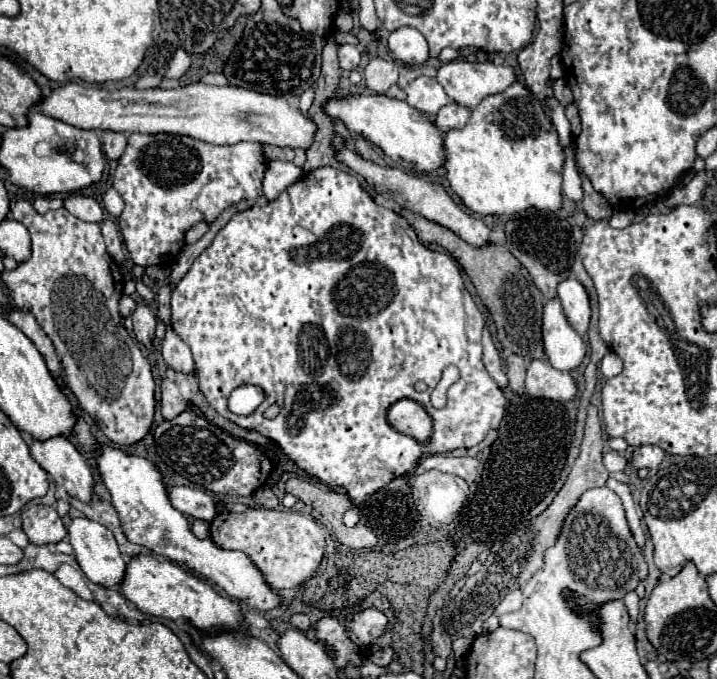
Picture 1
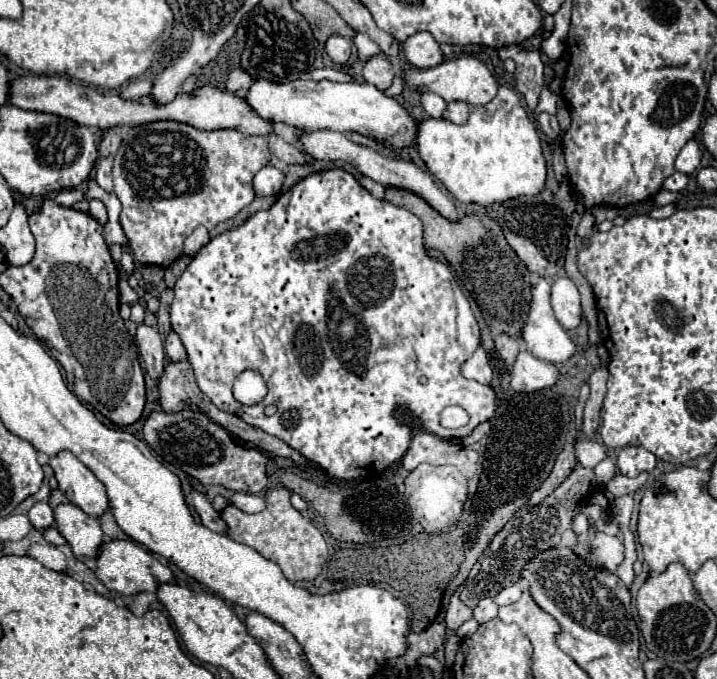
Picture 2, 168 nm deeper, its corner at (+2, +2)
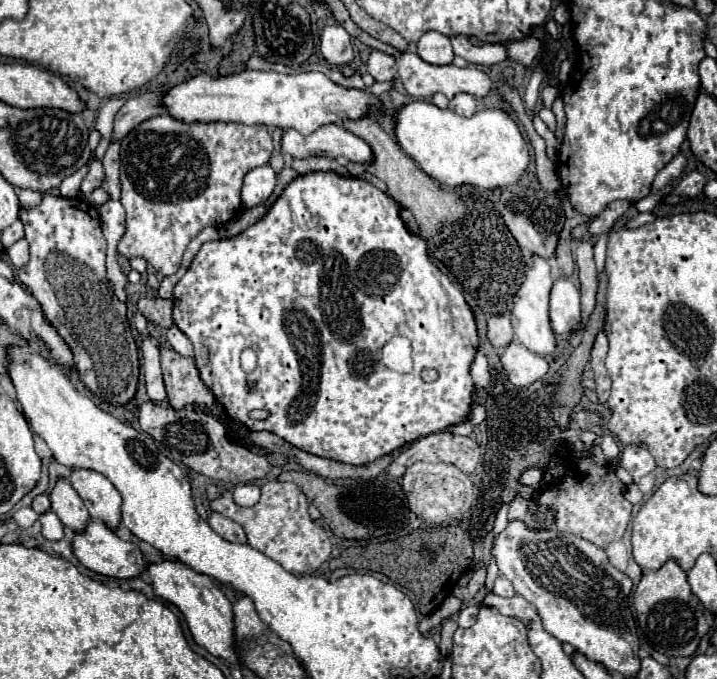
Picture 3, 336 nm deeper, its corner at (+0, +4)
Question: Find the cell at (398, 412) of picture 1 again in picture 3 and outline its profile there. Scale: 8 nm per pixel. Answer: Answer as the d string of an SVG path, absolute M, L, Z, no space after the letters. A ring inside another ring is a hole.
M437 431L425 435L407 445L389 465L389 475L401 477L415 461L427 463L451 463L463 473L473 473L481 457L479 445L471 437L453 435L449 431Z

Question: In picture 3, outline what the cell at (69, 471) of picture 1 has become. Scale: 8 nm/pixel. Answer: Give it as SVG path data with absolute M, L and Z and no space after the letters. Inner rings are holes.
M73 469L69 481L85 501L91 519L103 521L111 531L115 531L121 523L121 495L113 483L101 473L87 469Z

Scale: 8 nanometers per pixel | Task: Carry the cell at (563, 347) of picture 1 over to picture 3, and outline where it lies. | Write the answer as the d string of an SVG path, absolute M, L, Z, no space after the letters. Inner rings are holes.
M533 257L533 263L529 265L525 279L519 287L519 291L513 297L513 309L511 309L511 325L515 331L515 339L523 343L529 351L545 355L555 349L555 333L551 331L549 323L549 291L553 287L551 277L551 265L543 257Z

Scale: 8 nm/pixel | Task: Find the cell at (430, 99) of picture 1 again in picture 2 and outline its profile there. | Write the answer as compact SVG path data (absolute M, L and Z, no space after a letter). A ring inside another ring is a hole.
M421 91L419 99L421 99L423 109L425 109L431 117L441 117L443 111L445 111L445 107L447 107L447 101L445 101L443 97L431 93L431 91Z

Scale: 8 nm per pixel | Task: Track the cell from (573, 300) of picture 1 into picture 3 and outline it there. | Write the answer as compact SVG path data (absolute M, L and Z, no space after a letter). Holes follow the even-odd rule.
M557 279L551 289L549 301L549 319L555 335L565 335L579 327L581 305L579 289L569 279Z

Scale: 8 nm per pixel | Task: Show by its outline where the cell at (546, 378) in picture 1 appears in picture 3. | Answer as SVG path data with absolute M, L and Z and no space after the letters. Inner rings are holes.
M511 341L499 359L501 359L501 365L503 365L509 381L515 387L531 385L533 381L541 379L549 367L541 355L529 351L519 341Z

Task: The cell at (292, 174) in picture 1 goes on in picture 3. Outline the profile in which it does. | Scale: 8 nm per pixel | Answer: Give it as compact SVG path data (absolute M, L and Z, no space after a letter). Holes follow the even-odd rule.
M263 165L263 167L249 171L245 175L243 189L241 189L243 207L251 209L255 205L263 205L269 199L271 191L275 187L275 181L277 181L277 175L269 165Z

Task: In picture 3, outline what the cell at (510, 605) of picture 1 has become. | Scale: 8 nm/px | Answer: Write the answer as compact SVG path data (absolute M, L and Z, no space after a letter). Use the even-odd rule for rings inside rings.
M499 575L499 577L495 579L493 593L495 593L495 595L501 595L501 597L513 597L513 595L515 595L515 591L513 591L511 583L509 583L503 575Z

